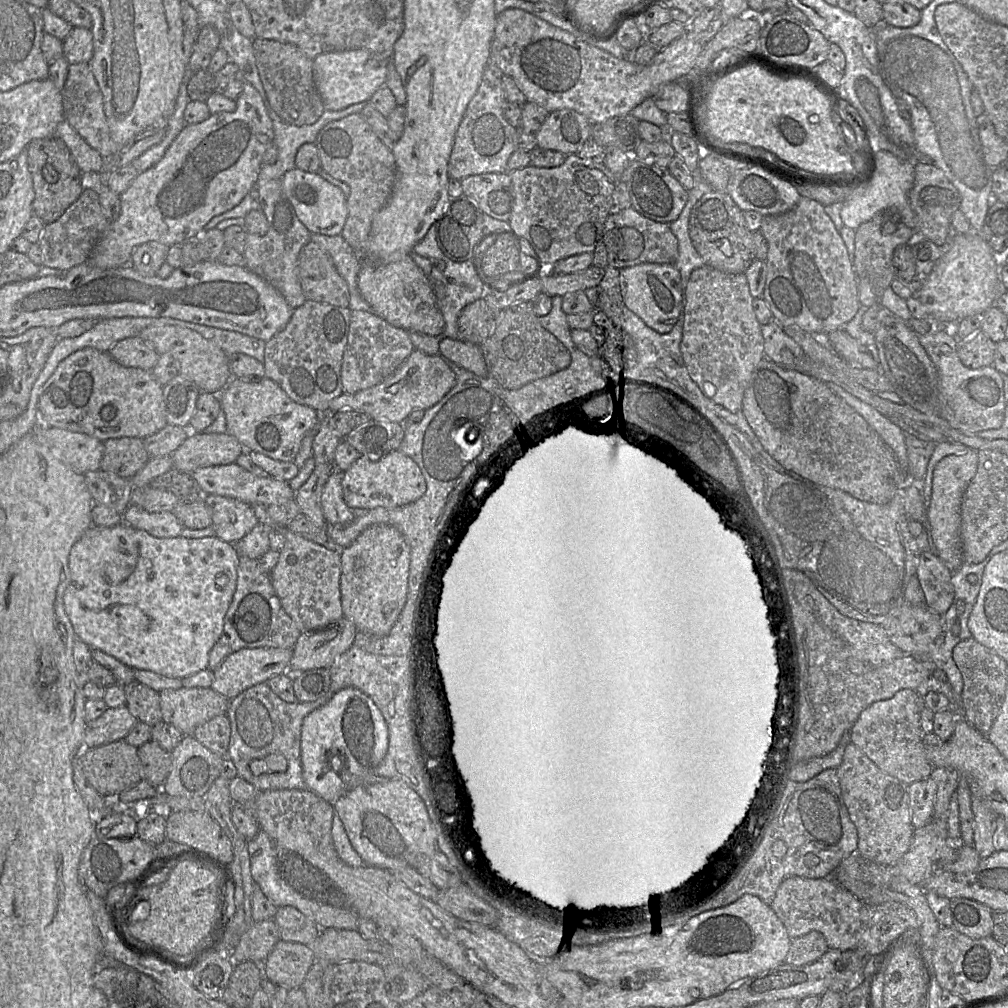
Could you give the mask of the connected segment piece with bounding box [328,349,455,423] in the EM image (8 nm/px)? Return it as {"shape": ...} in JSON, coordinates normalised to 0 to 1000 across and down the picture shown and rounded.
{"shape":[[[411,346],[405,355],[380,378],[351,391],[339,390],[327,398],[325,408],[329,410],[336,407],[350,407],[364,411],[368,417],[401,420],[410,407],[424,407],[428,405],[450,383],[451,373],[444,364],[443,358],[445,357],[439,355],[438,352],[424,352],[417,347]]]}

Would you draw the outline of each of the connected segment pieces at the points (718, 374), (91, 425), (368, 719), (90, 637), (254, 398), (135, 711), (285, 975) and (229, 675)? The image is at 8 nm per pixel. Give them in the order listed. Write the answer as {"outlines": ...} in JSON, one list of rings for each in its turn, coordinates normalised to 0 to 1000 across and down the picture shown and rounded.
{"outlines":[[[[700,263],[687,270],[680,287],[680,317],[675,342],[680,363],[696,390],[726,410],[736,409],[738,390],[746,371],[759,355],[758,334],[749,313],[747,298],[738,272],[721,272]]],[[[85,344],[63,356],[45,379],[38,397],[39,421],[82,430],[100,438],[120,434],[143,436],[156,430],[166,421],[161,385],[150,368],[122,364],[108,349]]],[[[350,682],[338,684],[322,699],[311,704],[301,713],[298,751],[303,780],[323,796],[330,798],[355,780],[384,774],[385,772],[376,772],[373,769],[373,762],[382,751],[384,743],[384,719],[369,693]]],[[[124,518],[112,523],[91,521],[73,539],[68,549],[69,577],[63,592],[64,606],[71,618],[75,632],[90,644],[110,650],[131,664],[147,665],[165,672],[182,674],[206,663],[208,645],[220,629],[222,612],[234,584],[236,559],[237,550],[233,541],[223,538],[215,532],[156,534],[143,526],[134,525]]],[[[264,374],[260,376],[230,375],[216,393],[218,407],[221,407],[224,415],[225,430],[236,437],[242,447],[253,447],[272,456],[291,458],[300,436],[307,428],[313,427],[316,419],[316,410],[313,407],[292,399],[274,379]]],[[[135,675],[121,680],[125,690],[124,699],[137,715],[152,720],[161,714],[158,687]]],[[[277,933],[259,956],[261,968],[286,982],[298,980],[312,953],[308,938]]],[[[242,643],[226,650],[211,666],[212,674],[209,683],[230,693],[242,685],[268,673],[284,668],[290,651],[290,644],[280,643]]]]}

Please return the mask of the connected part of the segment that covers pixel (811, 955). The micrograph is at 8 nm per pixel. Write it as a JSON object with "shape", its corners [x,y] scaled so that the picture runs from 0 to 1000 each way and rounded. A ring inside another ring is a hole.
{"shape":[[[810,924],[793,931],[785,932],[785,938],[779,955],[797,958],[813,951],[822,942],[817,929]]]}

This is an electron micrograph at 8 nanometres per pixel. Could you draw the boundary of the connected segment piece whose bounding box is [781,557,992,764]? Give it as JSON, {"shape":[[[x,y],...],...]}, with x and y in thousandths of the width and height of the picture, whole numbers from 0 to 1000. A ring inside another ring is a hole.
{"shape":[[[983,554],[969,560],[955,559],[944,567],[947,592],[935,610],[937,636],[929,647],[922,650],[898,648],[883,636],[876,620],[837,611],[798,567],[775,563],[790,625],[794,663],[794,713],[787,746],[788,758],[825,746],[857,703],[867,696],[886,691],[894,684],[909,685],[929,663],[938,667],[951,692],[954,706],[955,673],[944,646],[949,638],[964,632],[960,613],[971,587],[975,566]]]}

